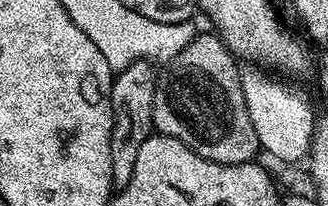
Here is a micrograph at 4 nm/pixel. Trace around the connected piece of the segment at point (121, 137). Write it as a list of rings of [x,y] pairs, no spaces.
[[[145,59],[128,65],[117,72],[112,85],[112,181],[115,188],[120,189],[128,185],[132,177],[132,165],[136,165],[136,157],[144,146],[144,141],[154,131],[154,98],[158,92],[160,75],[155,64],[146,62]]]

